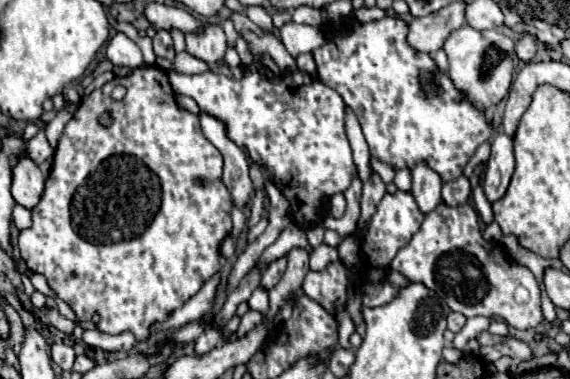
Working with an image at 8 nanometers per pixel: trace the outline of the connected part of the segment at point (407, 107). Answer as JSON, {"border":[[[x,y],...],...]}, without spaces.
{"border":[[[384,16],[384,18],[380,18],[380,20],[366,22],[366,24],[356,22],[356,20],[352,20],[352,24],[350,24],[350,20],[346,20],[346,22],[342,22],[342,24],[336,26],[336,28],[334,28],[334,26],[328,26],[326,32],[328,32],[328,42],[326,42],[324,46],[320,46],[318,50],[312,52],[314,62],[316,62],[316,76],[318,76],[326,86],[334,88],[334,90],[344,98],[346,106],[356,114],[356,118],[358,118],[358,122],[360,122],[360,126],[362,126],[362,132],[364,132],[364,136],[366,136],[366,142],[368,142],[368,146],[370,146],[370,156],[372,156],[372,158],[378,158],[378,160],[382,160],[382,162],[386,162],[386,164],[390,164],[394,170],[400,170],[400,168],[412,170],[416,164],[424,162],[424,164],[428,164],[436,174],[440,174],[442,182],[456,180],[456,178],[462,174],[462,170],[464,170],[464,166],[468,164],[468,160],[474,156],[476,148],[478,148],[482,142],[488,142],[488,140],[492,138],[494,126],[488,122],[488,118],[486,118],[486,114],[484,114],[482,110],[478,110],[476,106],[472,106],[472,102],[470,102],[460,90],[456,90],[456,86],[454,86],[454,82],[450,80],[450,76],[448,76],[446,72],[442,72],[442,70],[436,66],[436,62],[434,62],[434,58],[432,58],[430,54],[418,52],[418,50],[414,50],[414,48],[408,44],[408,40],[406,40],[406,36],[408,36],[408,24],[406,24],[406,20],[402,20],[400,16]]]}

